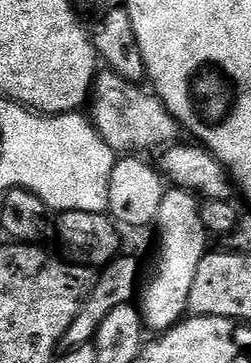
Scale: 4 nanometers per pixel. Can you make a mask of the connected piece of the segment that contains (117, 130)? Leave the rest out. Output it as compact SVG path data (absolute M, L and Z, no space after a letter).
M101 70L97 73L97 79L93 81L93 90L91 93L91 119L94 126L97 127L97 132L103 138L103 142L107 142L107 146L111 146L114 154L149 154L145 152L153 152L164 150L176 143L182 135L183 129L178 124L175 117L169 113L165 103L159 99L156 94L144 92L144 87L141 84L132 84L127 82L119 74L108 70Z

